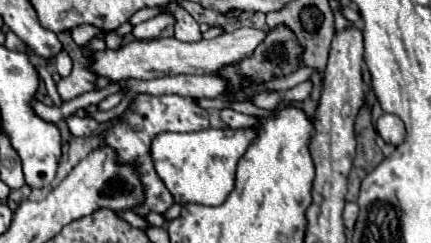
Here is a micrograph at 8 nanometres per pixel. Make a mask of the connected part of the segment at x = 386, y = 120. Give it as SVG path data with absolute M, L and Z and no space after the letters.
M382 114L378 118L376 128L378 128L378 134L384 138L386 144L398 146L398 144L402 144L402 140L406 136L402 120L398 120L398 116L394 116L394 114Z

